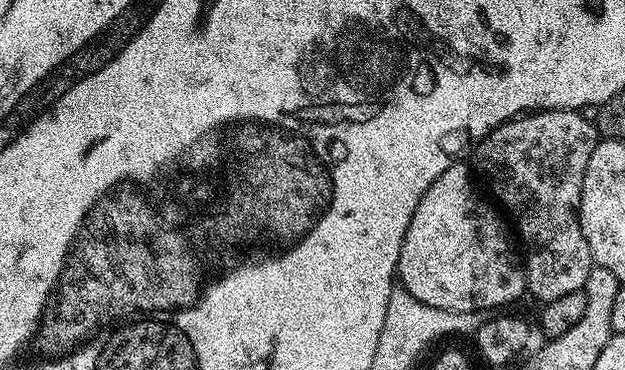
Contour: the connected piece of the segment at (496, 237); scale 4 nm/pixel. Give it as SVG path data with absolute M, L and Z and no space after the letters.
M464 161L453 163L451 168L447 168L447 172L443 172L443 176L439 176L431 184L431 188L427 188L427 192L423 192L419 208L415 208L411 224L405 233L397 265L397 278L400 289L411 292L415 300L423 300L423 304L431 308L443 308L447 312L464 314L497 312L502 308L512 307L509 306L512 302L526 297L525 272L519 261L518 251L516 254L512 244L509 243L509 234L501 223L502 215L500 213L497 215L489 207L490 199L488 197L485 199L473 187L474 175L470 167L465 165Z

